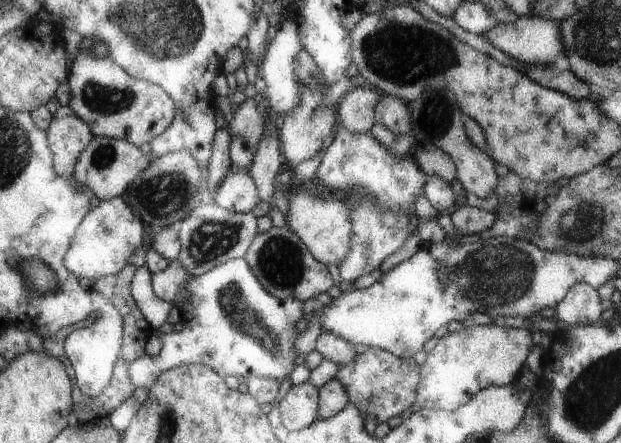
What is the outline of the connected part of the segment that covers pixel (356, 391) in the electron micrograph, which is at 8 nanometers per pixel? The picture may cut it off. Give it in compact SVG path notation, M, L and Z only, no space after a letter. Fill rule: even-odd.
M369 347L358 354L353 362L341 365L334 376L345 389L348 403L356 406L367 420L376 420L377 424L387 422L391 416L403 413L412 406L415 389L419 382L420 366L413 359L395 356L380 348Z

